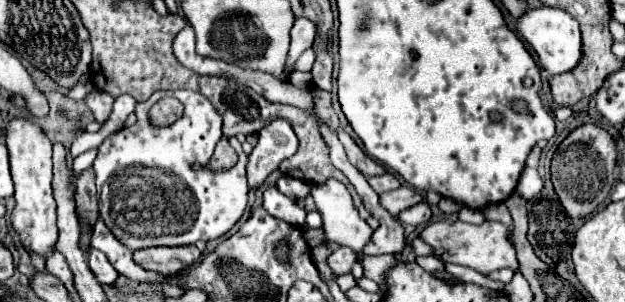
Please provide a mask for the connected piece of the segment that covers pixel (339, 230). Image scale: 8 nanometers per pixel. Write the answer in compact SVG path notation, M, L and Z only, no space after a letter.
M330 179L322 185L312 185L312 197L316 209L324 219L324 233L330 243L346 245L360 253L372 241L372 229L360 219L348 189Z

